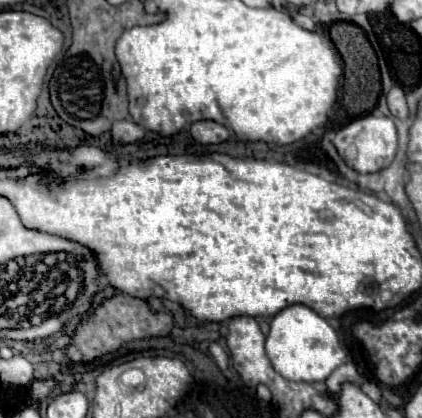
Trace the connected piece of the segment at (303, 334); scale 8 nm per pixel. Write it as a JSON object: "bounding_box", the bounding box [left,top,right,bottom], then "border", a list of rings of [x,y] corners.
{"bounding_box":[265,304,347,382],"border":[[[293,304],[283,308],[279,314],[273,316],[269,326],[271,330],[265,342],[267,358],[271,360],[273,368],[287,380],[323,382],[337,366],[345,364],[347,360],[347,354],[339,346],[337,332],[329,326],[329,322],[323,316],[319,316],[315,310],[303,304]]]}

